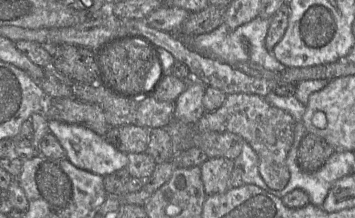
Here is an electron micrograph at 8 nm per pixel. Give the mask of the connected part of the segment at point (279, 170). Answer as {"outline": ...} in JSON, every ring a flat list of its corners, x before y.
{"outline":[[247,93,226,95,226,100,219,109,205,112,194,124,196,131,231,132,241,136,256,152,259,159,259,173,268,187,282,190,290,179,286,158,294,141,294,118,289,113,272,106,259,95]]}

